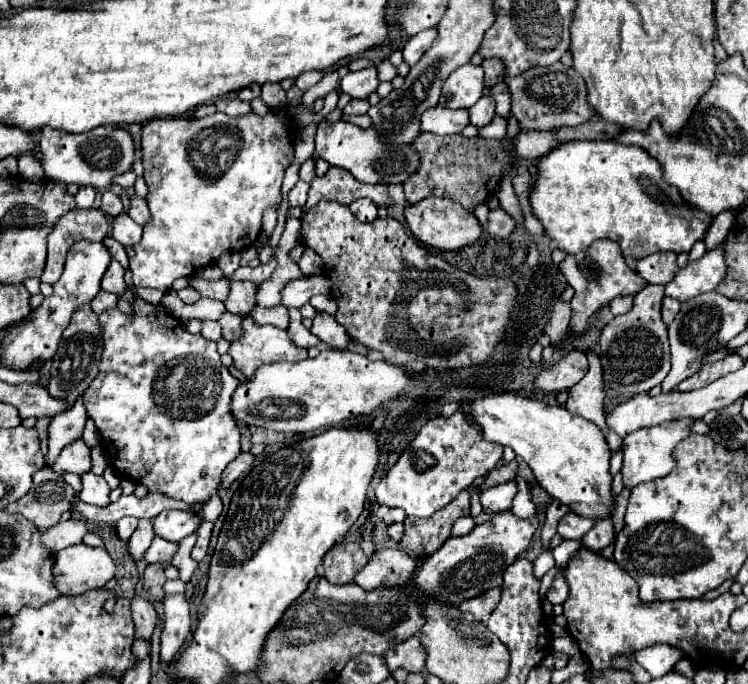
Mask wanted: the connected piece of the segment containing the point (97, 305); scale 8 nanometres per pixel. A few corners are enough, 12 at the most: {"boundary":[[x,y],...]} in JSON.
{"boundary":[[100,291],[92,299],[92,309],[100,315],[118,303],[118,295]]}

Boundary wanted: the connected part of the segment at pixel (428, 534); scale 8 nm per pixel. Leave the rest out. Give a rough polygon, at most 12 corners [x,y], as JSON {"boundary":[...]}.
{"boundary":[[468,489],[428,519],[406,517],[400,547],[430,557],[470,515]]}

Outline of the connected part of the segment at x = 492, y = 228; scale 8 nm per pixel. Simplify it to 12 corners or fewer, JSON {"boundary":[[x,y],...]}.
{"boundary":[[502,207],[490,209],[486,231],[504,239],[514,231],[514,221]]}

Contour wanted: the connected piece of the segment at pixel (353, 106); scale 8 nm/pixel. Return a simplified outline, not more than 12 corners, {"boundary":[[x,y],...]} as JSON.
{"boundary":[[352,99],[343,109],[346,115],[368,113],[366,99]]}

